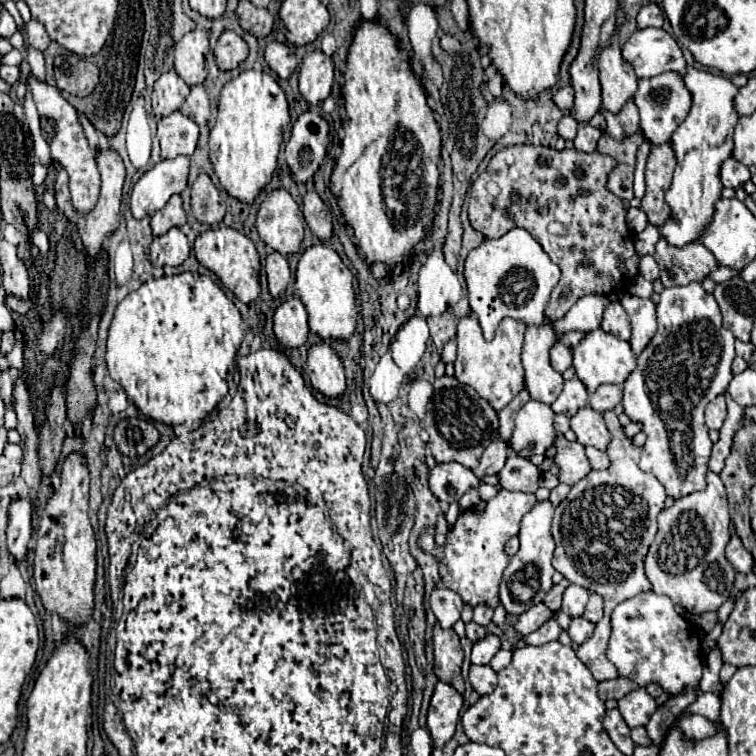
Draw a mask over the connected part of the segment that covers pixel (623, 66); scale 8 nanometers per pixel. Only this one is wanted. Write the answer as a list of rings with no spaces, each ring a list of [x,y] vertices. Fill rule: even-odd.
[[[608,45],[598,59],[602,107],[610,113],[620,113],[626,101],[634,99],[638,91],[638,77],[628,61],[620,55],[618,45]]]

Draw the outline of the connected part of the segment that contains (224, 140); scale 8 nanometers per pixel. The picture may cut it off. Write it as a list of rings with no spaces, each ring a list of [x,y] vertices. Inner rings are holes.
[[[262,69],[242,71],[224,85],[218,101],[216,125],[210,131],[210,161],[220,185],[232,197],[250,205],[260,189],[270,183],[276,169],[282,133],[288,123],[286,95],[278,81]]]

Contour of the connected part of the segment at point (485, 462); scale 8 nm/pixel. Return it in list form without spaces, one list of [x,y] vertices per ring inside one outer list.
[[[494,439],[486,451],[482,453],[480,465],[474,469],[474,473],[482,479],[484,475],[498,475],[504,461],[508,459],[508,443],[502,439]]]

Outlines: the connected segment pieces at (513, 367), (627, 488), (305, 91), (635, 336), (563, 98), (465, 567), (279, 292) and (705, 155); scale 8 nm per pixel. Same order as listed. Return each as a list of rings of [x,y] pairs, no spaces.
[[[474,315],[462,317],[458,323],[458,357],[454,361],[454,377],[476,389],[476,393],[486,399],[496,411],[506,407],[522,389],[524,389],[524,369],[520,361],[522,353],[522,341],[524,341],[526,325],[518,319],[502,319],[500,327],[496,329],[496,337],[492,341],[486,341],[480,329],[480,323]]]
[[[606,411],[604,419],[612,433],[612,441],[606,449],[612,465],[604,471],[590,471],[578,481],[556,507],[552,521],[552,537],[556,541],[554,569],[570,583],[604,597],[604,617],[596,623],[592,637],[576,651],[596,681],[618,677],[616,667],[606,659],[610,613],[618,603],[650,591],[650,581],[644,575],[644,557],[656,535],[656,515],[664,509],[666,499],[664,485],[652,473],[640,471],[638,461],[642,449],[634,447],[632,439],[624,435],[614,411]]]
[[[320,49],[308,53],[300,65],[300,93],[310,105],[322,103],[332,89],[334,63]]]
[[[624,295],[620,303],[624,305],[632,321],[632,337],[630,337],[632,351],[640,355],[656,333],[656,307],[652,299],[642,299],[636,295]]]
[[[568,85],[568,87],[562,87],[554,93],[554,103],[560,107],[560,109],[566,109],[570,111],[574,107],[574,89]]]
[[[500,489],[496,497],[486,501],[484,509],[460,511],[456,523],[448,527],[446,543],[442,547],[434,541],[436,529],[424,529],[418,535],[418,547],[424,553],[430,553],[436,559],[436,563],[446,569],[446,573],[440,579],[440,585],[446,589],[454,589],[462,597],[464,605],[470,605],[472,609],[478,605],[496,609],[500,603],[498,583],[510,561],[510,555],[504,551],[506,541],[518,533],[518,525],[522,517],[534,507],[534,501],[538,499],[532,493],[514,493]]]
[[[272,251],[266,257],[266,271],[268,271],[268,289],[270,289],[272,297],[282,297],[290,283],[290,277],[292,277],[286,255]]]
[[[690,67],[684,83],[692,95],[692,109],[672,135],[672,149],[678,161],[674,181],[666,193],[666,203],[672,213],[666,225],[660,227],[662,237],[674,247],[700,241],[702,233],[706,233],[706,225],[710,225],[710,217],[714,217],[714,203],[722,199],[724,185],[720,179],[720,167],[722,161],[732,157],[734,125],[738,123],[738,111],[734,109],[734,95],[738,89],[730,79]]]

